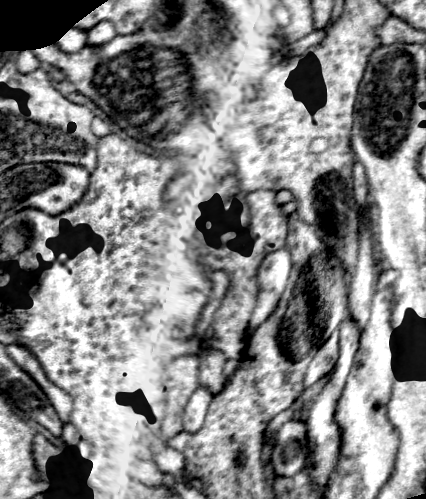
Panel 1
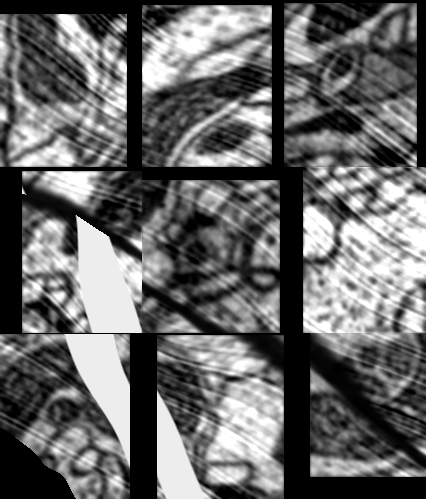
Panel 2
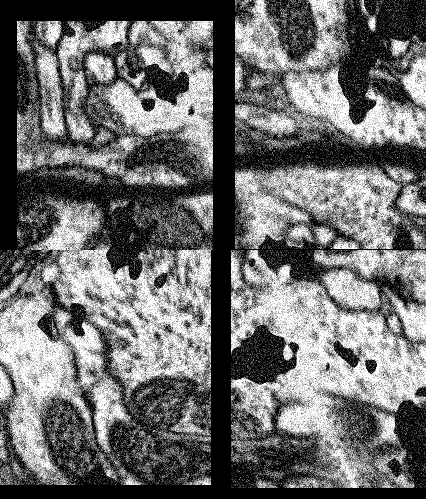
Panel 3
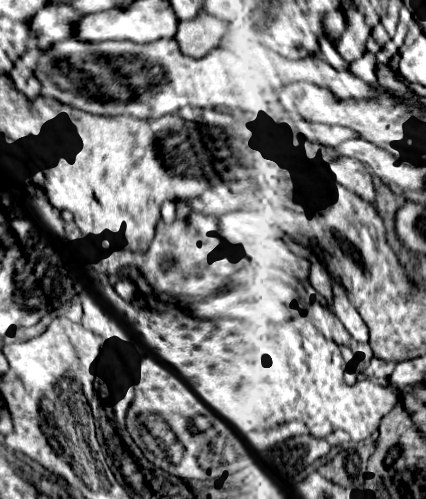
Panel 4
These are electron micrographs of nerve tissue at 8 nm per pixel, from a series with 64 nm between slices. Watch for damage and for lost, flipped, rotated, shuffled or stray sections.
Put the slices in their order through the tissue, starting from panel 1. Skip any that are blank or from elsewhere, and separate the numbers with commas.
1, 4, 2, 3

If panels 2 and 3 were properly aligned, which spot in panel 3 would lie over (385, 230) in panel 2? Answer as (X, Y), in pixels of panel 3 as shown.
(328, 316)

